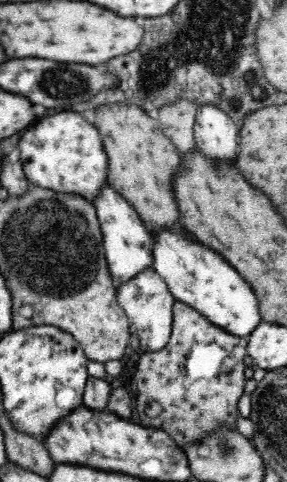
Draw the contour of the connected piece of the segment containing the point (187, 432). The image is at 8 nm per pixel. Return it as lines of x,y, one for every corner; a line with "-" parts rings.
177,301
174,305
174,322
169,344
159,352
143,353
138,360
134,378
137,384
136,409
140,418
139,425
163,430
183,450
187,450
189,444
201,443
204,439
213,437
220,429
237,431
237,420
240,417
237,404
244,393
246,379
243,375
243,359
248,342
247,337
236,338
225,333
195,309

